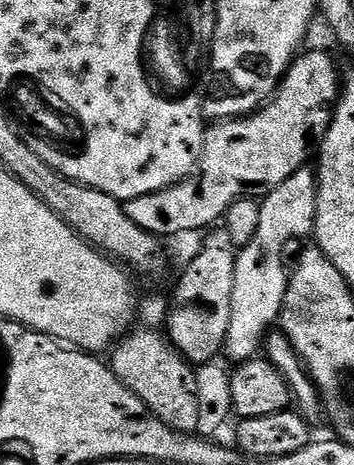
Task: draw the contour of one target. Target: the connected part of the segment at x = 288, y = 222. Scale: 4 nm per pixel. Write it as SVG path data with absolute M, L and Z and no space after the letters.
M305 165L282 185L259 200L258 230L250 245L239 248L234 265L234 295L230 297L230 327L224 351L233 364L257 358L266 336L280 318L282 301L288 288L289 264L284 264L284 246L313 234L316 225L316 171Z

